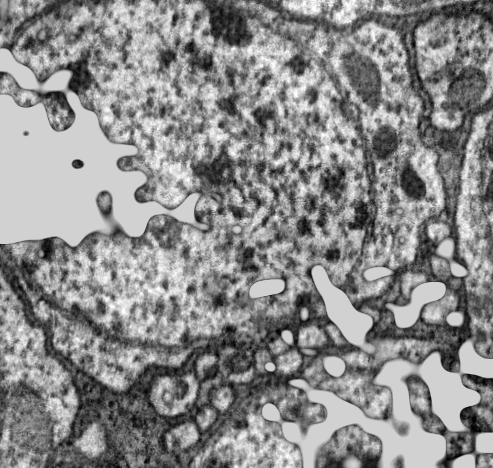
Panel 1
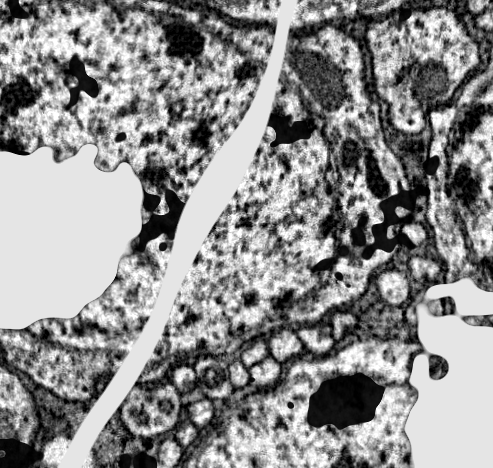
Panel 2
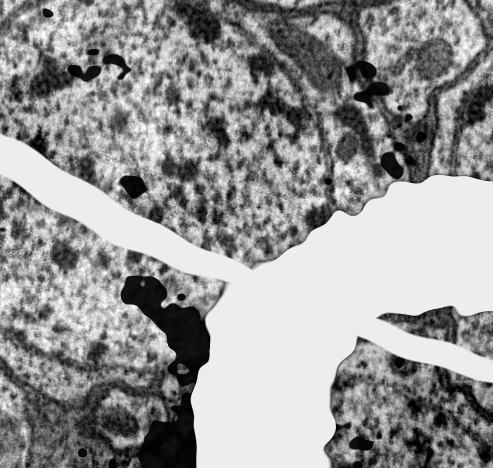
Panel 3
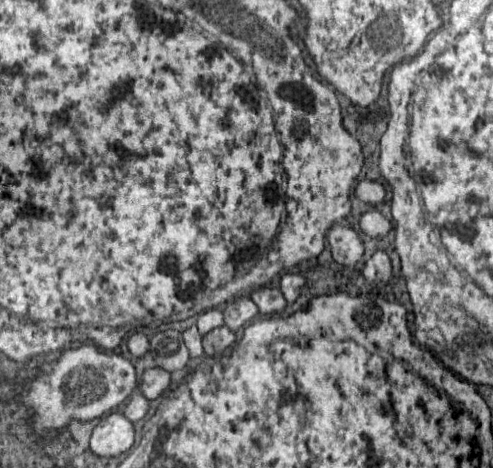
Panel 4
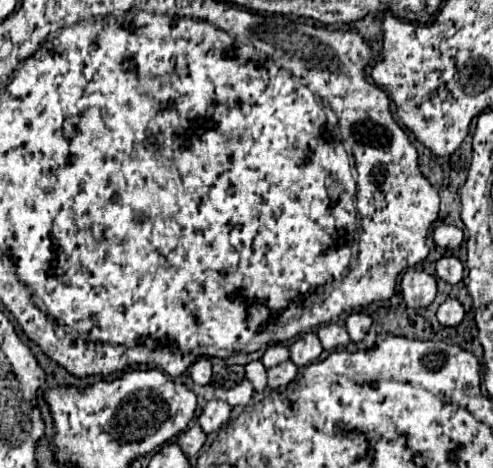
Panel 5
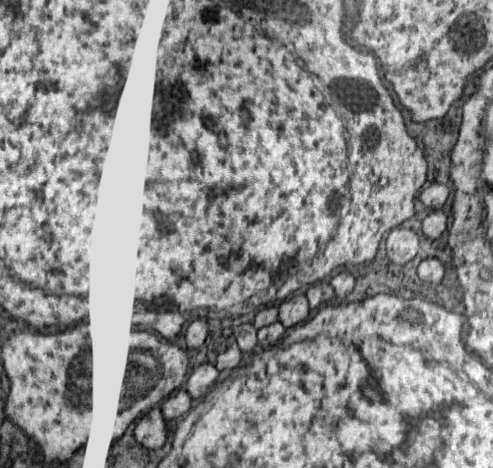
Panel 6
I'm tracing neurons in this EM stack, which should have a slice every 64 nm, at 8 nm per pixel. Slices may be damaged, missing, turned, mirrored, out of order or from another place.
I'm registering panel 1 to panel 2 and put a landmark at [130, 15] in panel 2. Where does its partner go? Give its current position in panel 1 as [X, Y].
[186, 2]

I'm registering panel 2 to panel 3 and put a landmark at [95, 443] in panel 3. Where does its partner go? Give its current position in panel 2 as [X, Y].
[107, 438]

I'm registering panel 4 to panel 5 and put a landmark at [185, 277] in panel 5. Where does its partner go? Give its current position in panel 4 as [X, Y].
[114, 248]

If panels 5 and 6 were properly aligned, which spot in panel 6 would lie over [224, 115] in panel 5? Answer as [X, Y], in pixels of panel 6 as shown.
[207, 76]

